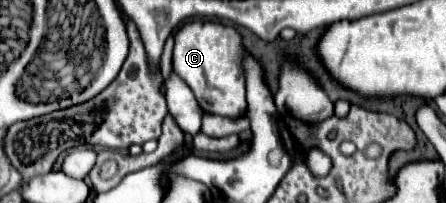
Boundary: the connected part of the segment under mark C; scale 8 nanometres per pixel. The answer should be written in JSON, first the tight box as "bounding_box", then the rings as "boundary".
{"bounding_box":[174,20,248,118],"boundary":[[[194,20],[174,34],[174,72],[190,86],[200,108],[210,114],[240,118],[246,112],[244,58],[248,50],[236,28]]]}

